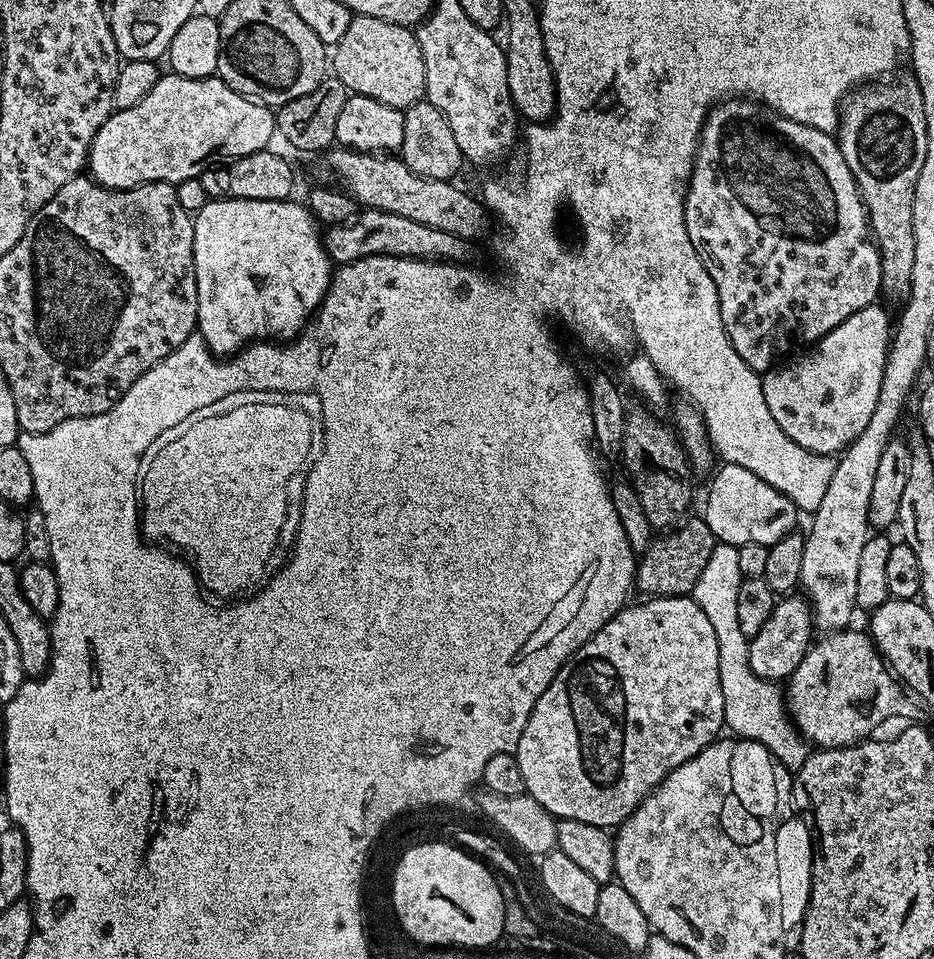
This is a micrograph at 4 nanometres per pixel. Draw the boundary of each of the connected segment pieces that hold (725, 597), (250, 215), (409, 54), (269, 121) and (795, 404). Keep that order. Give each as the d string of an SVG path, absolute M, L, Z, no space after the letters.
M717 543L714 554L710 554L710 562L706 562L706 570L702 570L702 578L698 578L690 594L702 614L710 618L710 626L714 626L714 634L718 638L718 678L722 682L724 728L732 731L729 733L733 737L753 740L755 744L766 746L781 769L795 770L806 762L810 745L788 715L786 696L781 685L758 678L758 674L750 670L749 637L738 630L738 586L741 579L737 545Z
M209 199L202 210L194 213L194 274L198 286L198 318L196 326L198 334L206 342L206 346L217 358L231 358L241 348L257 342L288 342L300 335L305 324L316 314L324 295L332 284L334 265L326 254L322 239L322 228L315 216L303 203L295 204L295 199L287 200L218 200Z
M353 16L346 34L331 49L331 71L348 87L349 93L374 98L386 106L405 110L419 100L425 99L426 66L422 62L422 46L418 46L415 31L402 26L394 26L394 22L382 22L382 18L366 18Z
M164 74L142 102L113 111L94 138L86 168L92 179L104 188L133 188L154 182L177 185L183 180L199 178L213 162L235 160L237 156L265 151L271 145L268 143L272 135L275 137L277 132L276 112L269 105L238 94L216 76L199 80Z
M875 303L858 310L858 314L850 314L846 322L830 330L830 334L817 340L807 350L801 351L804 353L797 360L773 366L763 373L762 394L766 398L766 406L770 406L774 422L778 422L778 426L782 426L784 433L798 446L820 456L839 454L850 442L854 442L854 438L858 438L858 434L862 434L866 422L870 422L874 402L878 402L878 390L882 386L890 343L890 316L888 320L880 307L879 303Z

